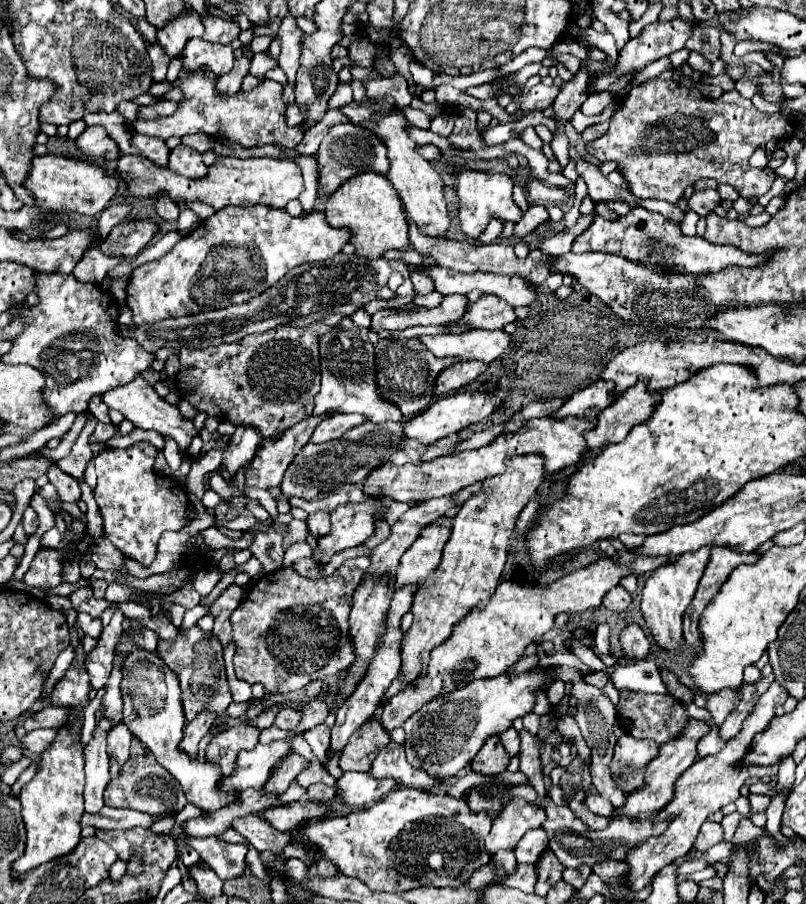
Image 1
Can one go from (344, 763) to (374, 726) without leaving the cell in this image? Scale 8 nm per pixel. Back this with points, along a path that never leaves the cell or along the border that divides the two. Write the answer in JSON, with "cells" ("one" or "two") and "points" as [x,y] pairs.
{"cells":"one","points":[[354,748]]}

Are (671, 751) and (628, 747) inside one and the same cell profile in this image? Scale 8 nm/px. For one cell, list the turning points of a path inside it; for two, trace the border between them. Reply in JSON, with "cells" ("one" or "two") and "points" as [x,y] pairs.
{"cells":"two","points":[[626,796],[645,786],[646,768],[651,761],[654,761],[659,756],[660,744]]}

